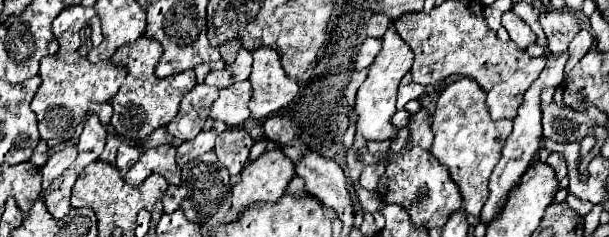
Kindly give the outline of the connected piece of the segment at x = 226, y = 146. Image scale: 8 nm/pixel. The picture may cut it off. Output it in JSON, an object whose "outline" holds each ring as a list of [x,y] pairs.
{"outline":[[[227,128],[217,136],[215,152],[219,156],[219,162],[229,168],[231,176],[239,176],[243,170],[243,164],[247,164],[247,158],[254,141],[245,128]]]}

